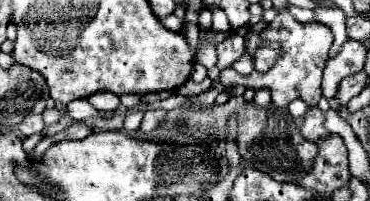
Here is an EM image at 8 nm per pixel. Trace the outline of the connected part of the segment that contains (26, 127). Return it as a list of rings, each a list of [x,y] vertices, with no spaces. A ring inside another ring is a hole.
[[[25,116],[25,120],[19,124],[19,132],[23,136],[31,136],[35,132],[41,132],[45,128],[45,122],[41,116]]]

